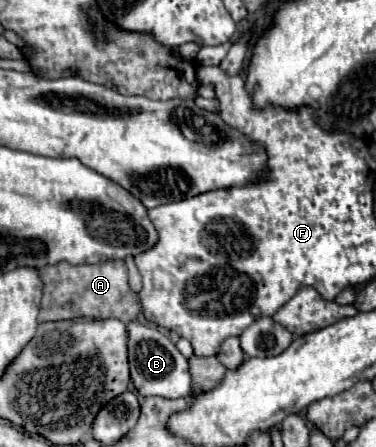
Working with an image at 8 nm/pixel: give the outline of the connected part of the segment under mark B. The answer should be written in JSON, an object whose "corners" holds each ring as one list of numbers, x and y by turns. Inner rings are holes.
{"corners":[[128,322,128,362,130,362,130,376,140,396,162,396,168,400,190,396,192,392,192,376,188,360,178,352,168,336,158,332,154,326]]}

